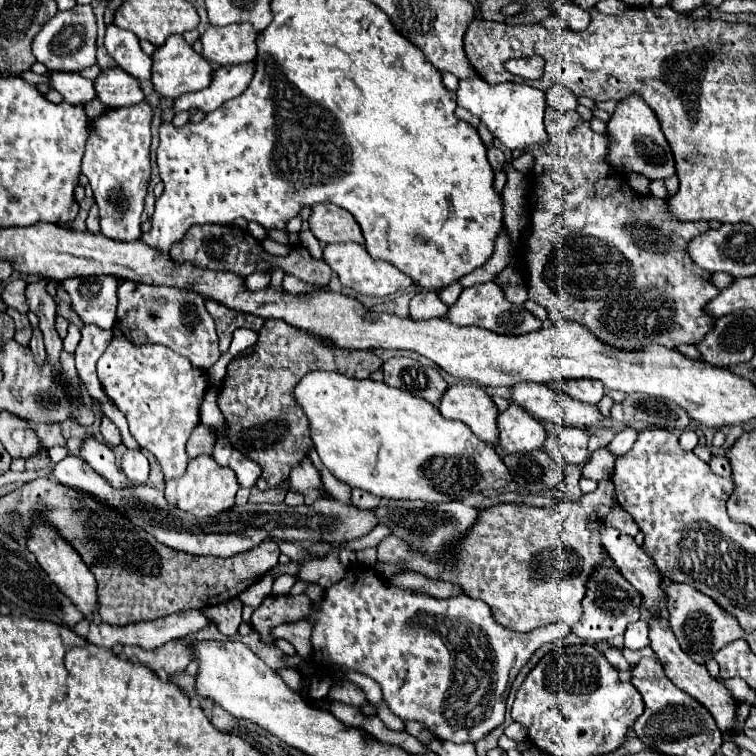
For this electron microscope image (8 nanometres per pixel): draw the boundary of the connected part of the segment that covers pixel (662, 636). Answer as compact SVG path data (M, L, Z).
M649 620L649 640L651 640L651 648L655 650L659 662L663 664L663 670L665 670L665 674L669 676L669 680L671 680L677 688L681 688L681 690L685 690L687 694L691 694L691 696L693 696L695 700L699 700L701 704L705 704L705 708L713 714L713 718L717 720L717 726L721 728L721 732L723 732L725 736L735 734L735 732L737 732L737 700L733 698L733 694L731 694L719 680L715 680L715 678L709 676L709 672L707 672L707 668L705 668L703 664L693 662L693 660L681 650L681 646L679 646L675 634L671 632L667 620L661 620L661 622Z

